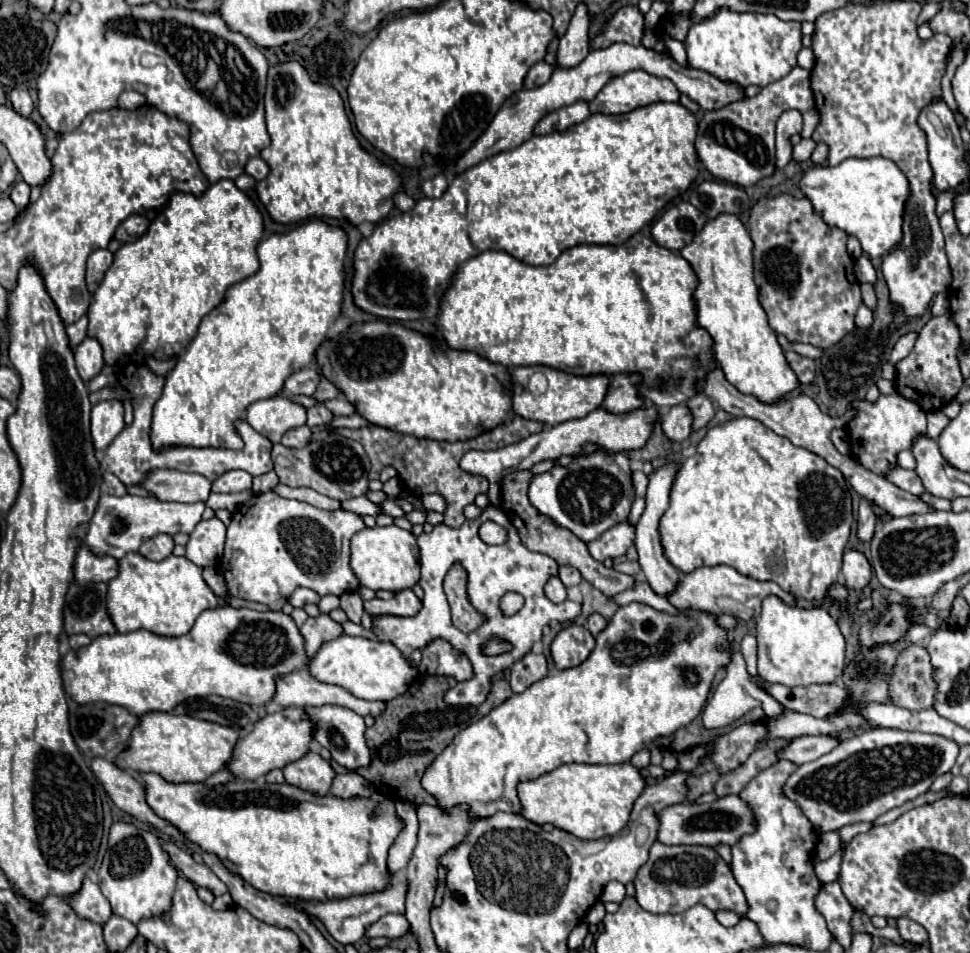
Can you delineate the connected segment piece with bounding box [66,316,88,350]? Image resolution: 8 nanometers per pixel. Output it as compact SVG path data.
M82 316L78 322L66 326L66 334L70 338L70 348L72 350L86 338L86 326L88 326L88 318L86 316Z

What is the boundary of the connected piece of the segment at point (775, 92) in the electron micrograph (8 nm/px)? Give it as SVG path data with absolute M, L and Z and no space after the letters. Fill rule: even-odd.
M794 66L788 76L762 88L762 92L754 98L728 104L720 110L704 112L698 122L696 150L706 170L718 180L736 186L750 186L760 178L770 176L774 172L774 124L776 118L790 108L796 108L800 112L814 108L810 70L804 70L800 66Z

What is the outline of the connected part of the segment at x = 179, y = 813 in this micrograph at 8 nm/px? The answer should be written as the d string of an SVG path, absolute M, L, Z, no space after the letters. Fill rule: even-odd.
M140 772L144 782L146 804L168 820L186 840L200 846L204 852L218 856L218 860L244 882L256 890L300 900L338 900L360 894L372 894L384 890L390 874L386 870L388 848L402 830L402 822L394 814L394 802L372 794L366 798L342 800L332 794L314 796L290 784L268 784L264 780L232 780L224 786L206 784L170 784L160 774Z

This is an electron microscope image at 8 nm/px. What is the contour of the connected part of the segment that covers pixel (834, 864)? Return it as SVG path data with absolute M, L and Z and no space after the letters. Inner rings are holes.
M839 849L832 858L828 860L820 860L818 856L814 856L814 872L818 876L818 880L822 884L830 884L830 882L836 882L838 878L838 872L840 872L840 860L842 860L844 851Z

